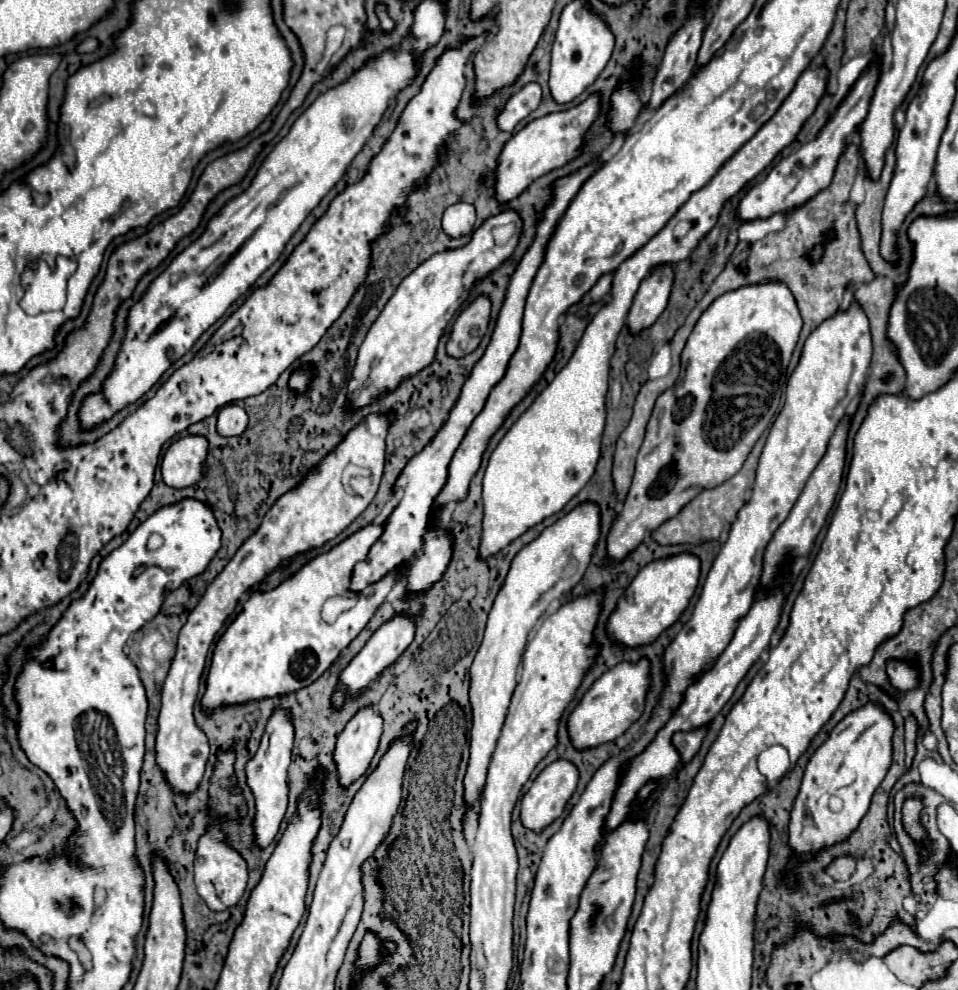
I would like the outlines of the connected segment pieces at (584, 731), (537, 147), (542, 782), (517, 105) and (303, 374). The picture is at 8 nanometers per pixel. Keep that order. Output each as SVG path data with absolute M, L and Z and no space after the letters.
M642 657L638 663L622 661L606 671L592 689L582 697L568 717L568 733L576 749L596 747L620 737L644 711L646 693L650 689L650 661Z
M592 93L586 101L582 101L574 109L534 119L522 131L518 131L512 137L512 141L504 145L504 153L500 153L500 169L496 171L496 199L500 203L506 203L518 197L534 179L574 161L582 153L584 137L590 125L596 121L598 113L600 113L600 93Z
M556 759L554 763L550 763L548 767L544 767L540 771L540 775L532 781L532 787L526 791L526 795L522 797L522 813L520 819L522 823L532 829L532 831L542 831L546 825L550 825L556 817L560 817L560 813L564 811L568 799L572 797L572 793L576 791L578 785L578 767L566 759Z
M528 83L526 87L522 87L522 91L516 93L502 111L502 119L498 119L500 129L512 131L522 119L526 119L540 105L540 97L542 91L538 83Z
M298 369L298 371L292 373L292 377L290 377L290 387L302 393L302 391L306 389L308 381L310 381L310 371L308 371L308 369Z

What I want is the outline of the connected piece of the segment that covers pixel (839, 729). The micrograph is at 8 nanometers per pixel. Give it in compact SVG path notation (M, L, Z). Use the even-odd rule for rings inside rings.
M868 701L860 709L848 713L832 729L828 739L812 753L790 819L790 847L796 855L808 859L822 847L842 841L852 833L852 829L856 829L868 811L872 793L892 765L892 733L892 717L880 703ZM830 797L838 797L842 801L840 811L832 811L828 807Z

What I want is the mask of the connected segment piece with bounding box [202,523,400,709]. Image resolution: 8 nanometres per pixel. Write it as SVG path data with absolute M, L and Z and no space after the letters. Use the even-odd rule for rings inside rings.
M366 525L334 545L330 551L316 555L292 577L282 581L270 591L254 591L242 605L242 611L228 625L216 643L212 665L206 679L206 693L202 705L234 705L260 697L288 695L320 677L342 649L364 629L376 609L384 603L386 595L398 581L398 569L390 571L380 581L356 593L350 589L352 569L358 561L366 559L368 549L382 535L384 525ZM346 595L356 599L356 605L342 613L336 623L328 625L320 617L326 599Z

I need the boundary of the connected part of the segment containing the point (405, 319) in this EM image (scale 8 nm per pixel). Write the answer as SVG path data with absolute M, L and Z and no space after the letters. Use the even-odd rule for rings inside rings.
M504 209L498 215L488 217L478 229L472 231L470 243L456 249L444 249L420 263L396 289L388 305L368 331L358 359L352 371L352 381L348 383L350 401L354 407L364 407L380 397L384 391L398 387L398 383L434 361L436 345L458 307L468 299L470 289L476 281L484 279L496 271L504 261L508 261L518 245L522 233L522 219L516 209ZM506 223L516 223L518 231L508 245L498 247L492 239L492 229Z

